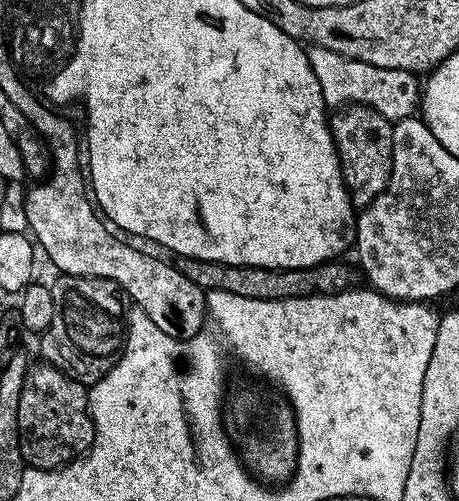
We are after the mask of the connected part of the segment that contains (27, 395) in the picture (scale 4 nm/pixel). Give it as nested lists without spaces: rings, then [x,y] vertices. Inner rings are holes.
[[[33,362],[24,378],[22,401],[18,401],[18,441],[25,464],[43,471],[65,467],[88,452],[96,436],[88,406],[89,388],[57,367]]]

